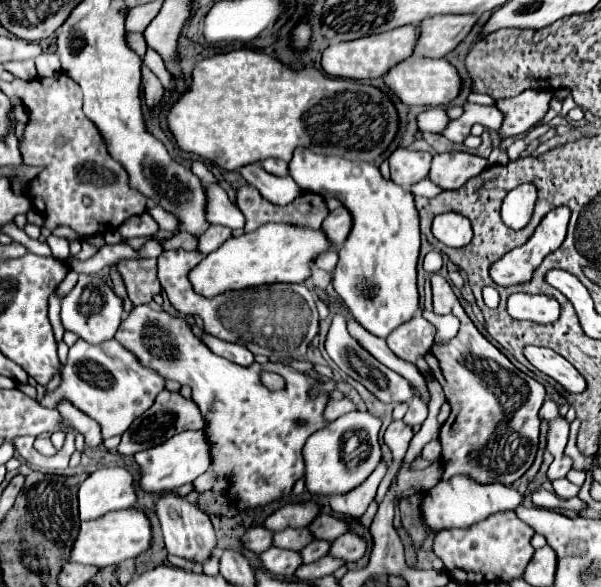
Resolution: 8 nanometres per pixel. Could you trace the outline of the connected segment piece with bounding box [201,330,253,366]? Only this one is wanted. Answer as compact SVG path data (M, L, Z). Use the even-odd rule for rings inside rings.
M207 330L201 332L201 340L211 348L211 352L235 362L235 364L241 364L241 366L249 366L253 364L253 354L249 352L249 348L243 348L241 344L233 344L233 342L227 342L227 340L221 340L213 334L209 334Z

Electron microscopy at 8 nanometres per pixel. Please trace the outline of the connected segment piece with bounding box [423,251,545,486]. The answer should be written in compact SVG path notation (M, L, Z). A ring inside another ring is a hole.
M437 251L429 252L423 261L423 268L428 273L433 273L430 278L431 288L433 288L433 312L443 316L443 314L453 314L461 320L461 328L455 338L443 342L439 348L431 348L431 354L437 358L439 372L443 376L441 386L445 390L447 402L451 406L451 416L447 422L441 426L441 464L443 464L443 478L447 480L449 476L455 474L469 474L473 480L481 484L489 482L501 482L505 486L511 486L515 480L519 480L533 464L539 444L539 408L545 400L545 388L539 384L535 378L523 374L517 370L505 354L501 354L471 322L471 318L465 314L463 306L459 304L455 292L451 290L451 284L447 282L437 272L443 265L442 255ZM499 392L527 392L527 400L515 410L515 412L505 412L503 404L499 402ZM505 434L519 434L527 442L527 456L525 460L519 460L515 472L495 474L491 472L489 466L479 464L479 454L487 448L489 442L495 442L497 436Z

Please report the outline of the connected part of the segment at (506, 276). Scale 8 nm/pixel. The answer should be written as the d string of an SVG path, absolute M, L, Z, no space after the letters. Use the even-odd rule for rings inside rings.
M557 206L553 208L551 212L545 214L545 218L539 222L539 226L535 228L533 236L519 248L507 252L503 256L503 260L497 260L491 268L491 278L501 284L501 286L511 286L511 284L521 284L521 282L527 282L533 274L533 268L537 268L537 264L541 264L541 260L553 252L555 248L559 248L565 240L565 234L567 234L567 224L569 224L569 216L571 216L571 210L567 206ZM501 272L501 274L499 274Z

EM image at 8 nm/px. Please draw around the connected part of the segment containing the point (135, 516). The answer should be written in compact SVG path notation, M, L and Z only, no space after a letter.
M127 508L127 510L109 512L97 520L81 524L77 540L71 548L67 562L79 562L79 564L91 564L97 568L107 568L107 566L119 564L127 558L137 558L141 552L145 552L149 548L149 540L151 540L151 524L143 510Z

